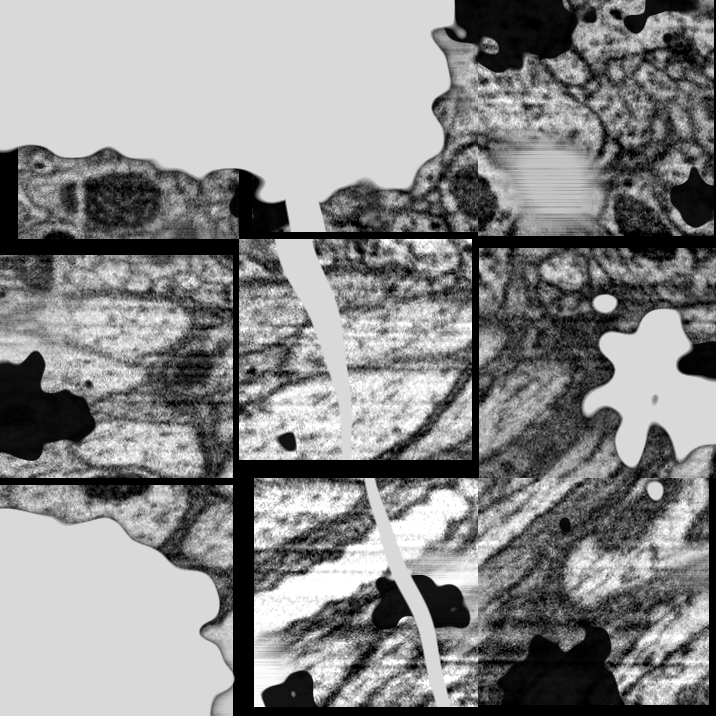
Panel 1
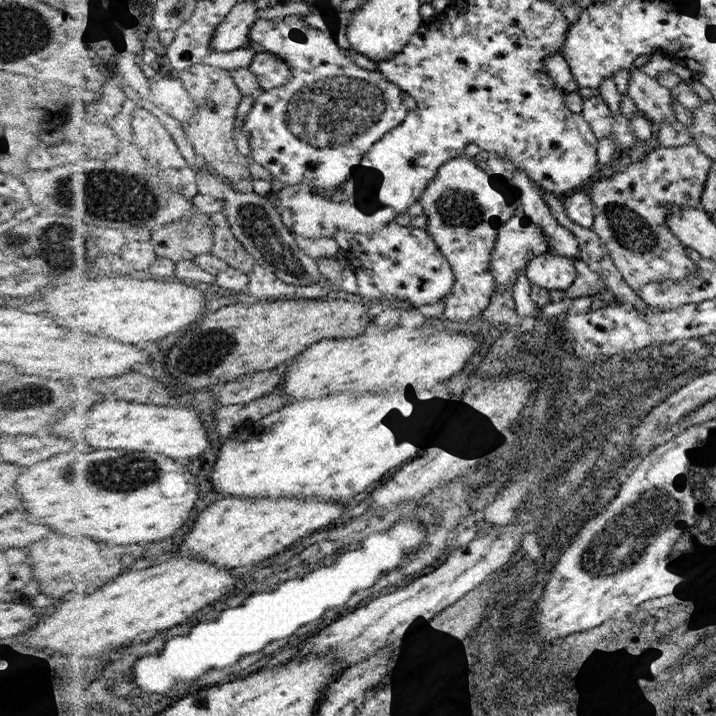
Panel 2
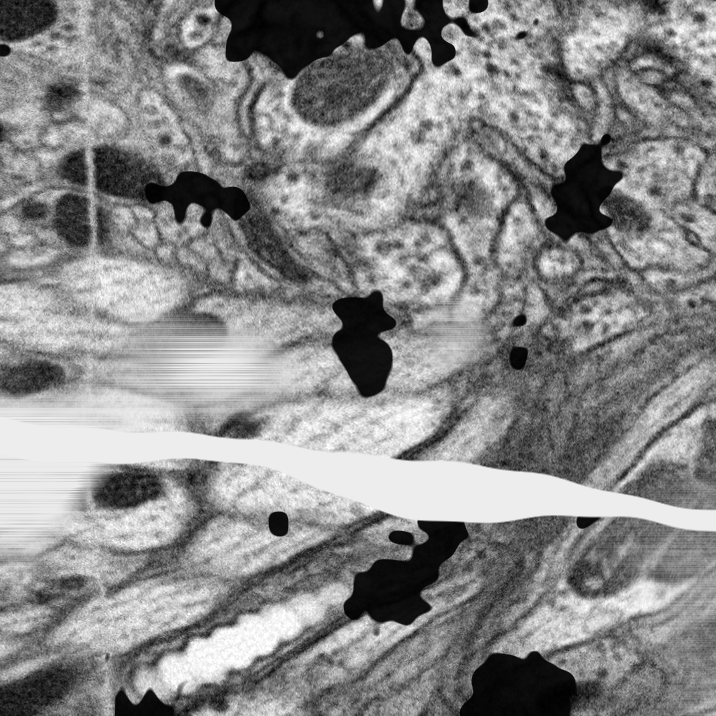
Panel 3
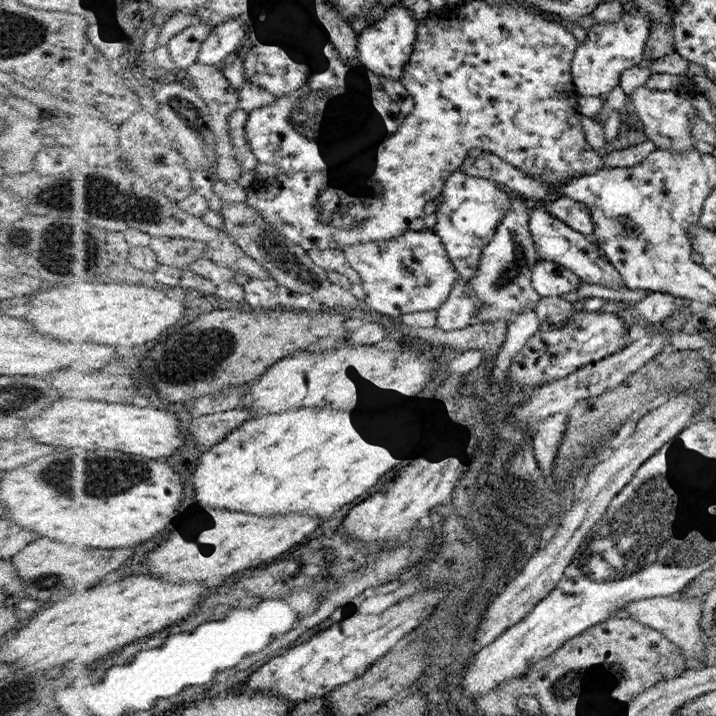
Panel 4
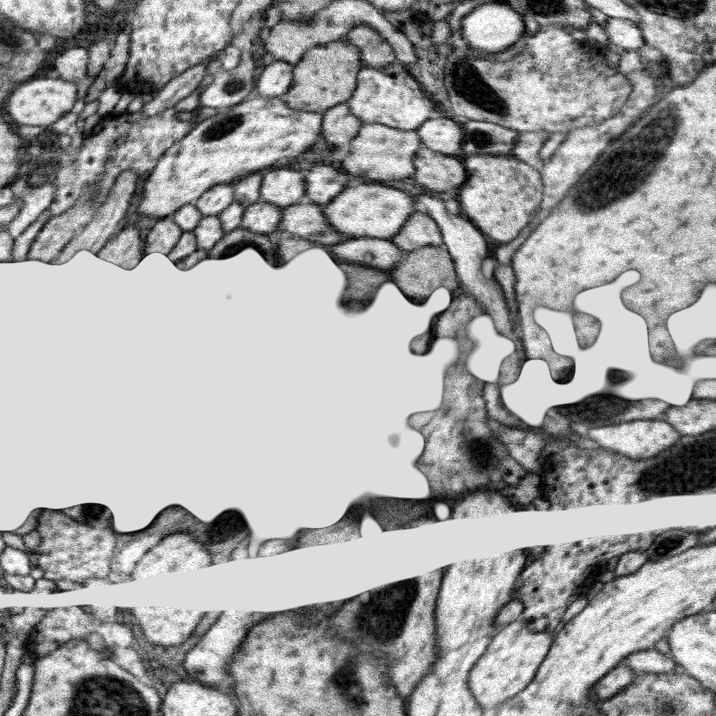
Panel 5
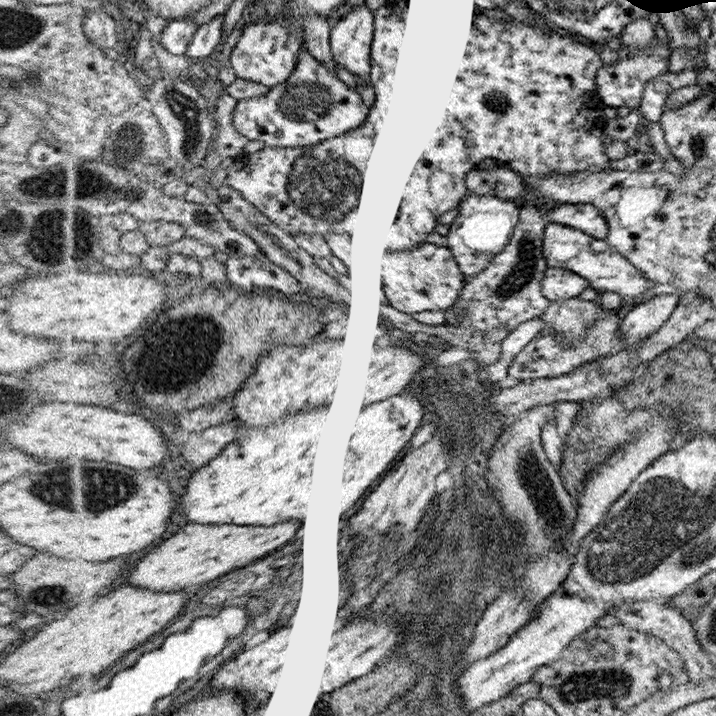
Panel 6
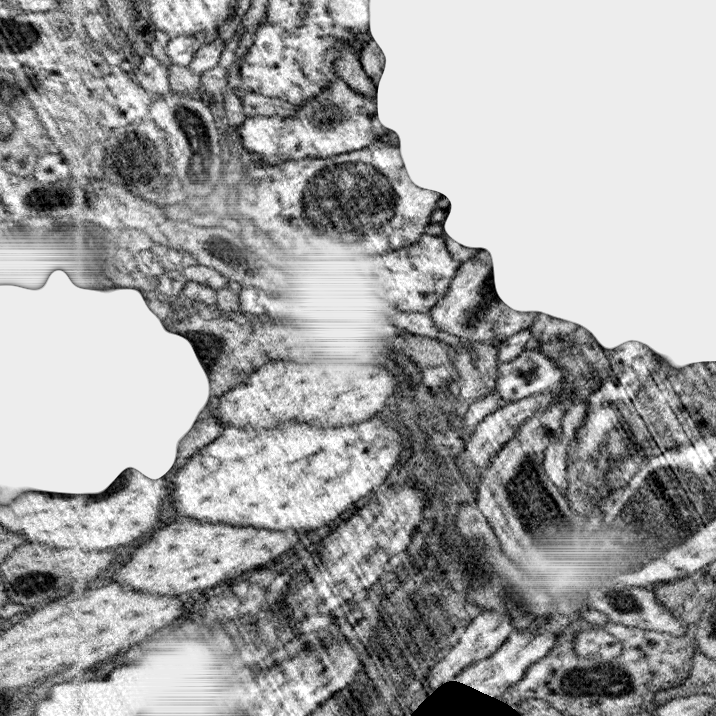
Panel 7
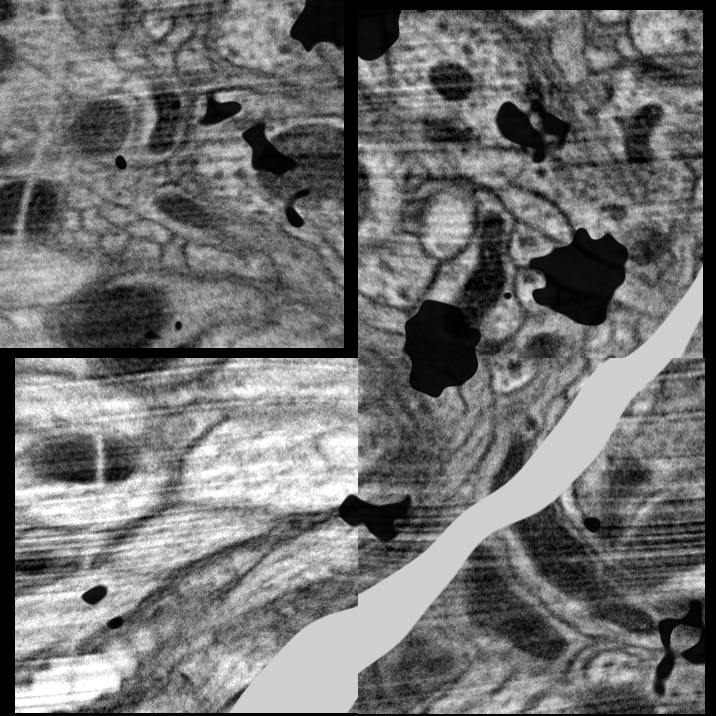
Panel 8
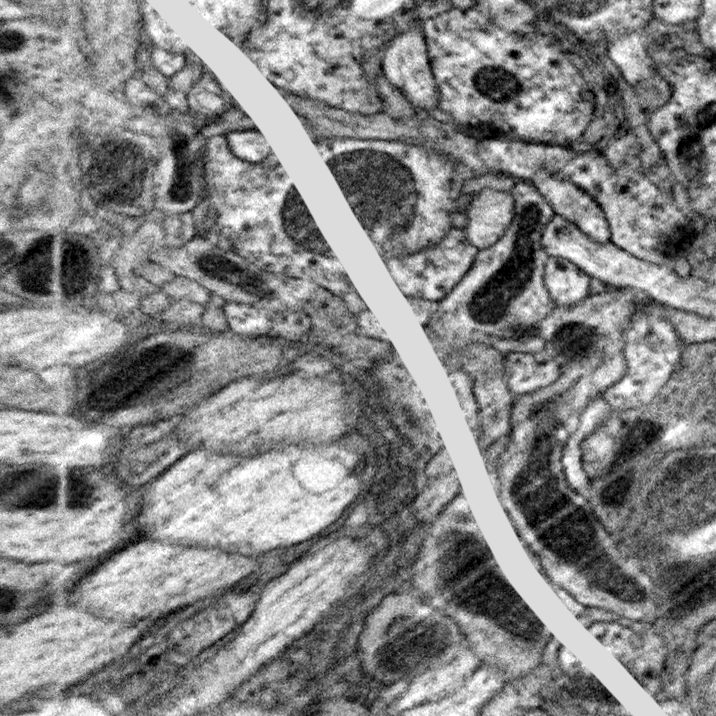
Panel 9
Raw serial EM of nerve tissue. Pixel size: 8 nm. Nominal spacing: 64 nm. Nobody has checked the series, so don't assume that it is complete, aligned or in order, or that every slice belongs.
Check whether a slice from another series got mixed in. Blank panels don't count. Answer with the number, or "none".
5

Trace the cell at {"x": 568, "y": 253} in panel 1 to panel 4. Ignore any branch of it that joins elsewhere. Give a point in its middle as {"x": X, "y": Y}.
{"x": 551, "y": 280}

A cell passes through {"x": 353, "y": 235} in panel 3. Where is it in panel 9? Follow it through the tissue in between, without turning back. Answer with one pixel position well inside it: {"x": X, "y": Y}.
{"x": 430, "y": 275}

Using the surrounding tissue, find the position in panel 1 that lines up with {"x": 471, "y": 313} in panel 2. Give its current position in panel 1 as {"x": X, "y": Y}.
{"x": 483, "y": 318}

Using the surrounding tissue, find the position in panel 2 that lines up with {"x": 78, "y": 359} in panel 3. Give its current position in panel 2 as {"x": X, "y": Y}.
{"x": 67, "y": 380}

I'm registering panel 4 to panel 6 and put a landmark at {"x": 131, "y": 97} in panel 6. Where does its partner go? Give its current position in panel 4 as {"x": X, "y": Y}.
{"x": 136, "y": 107}

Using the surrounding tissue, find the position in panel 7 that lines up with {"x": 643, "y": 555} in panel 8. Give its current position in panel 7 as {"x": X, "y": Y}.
{"x": 632, "y": 528}

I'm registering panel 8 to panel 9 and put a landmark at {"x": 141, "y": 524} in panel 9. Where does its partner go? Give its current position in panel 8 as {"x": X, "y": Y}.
{"x": 169, "y": 493}

